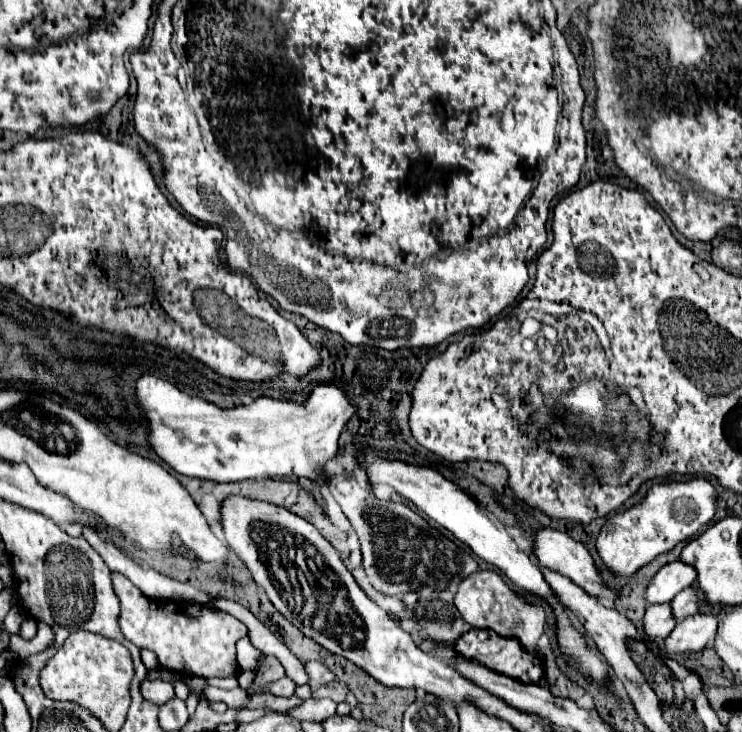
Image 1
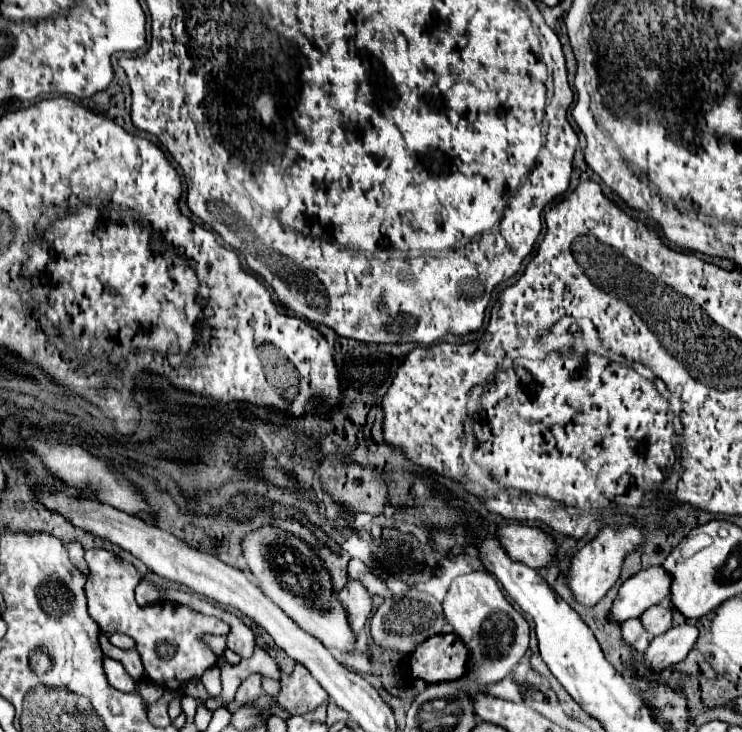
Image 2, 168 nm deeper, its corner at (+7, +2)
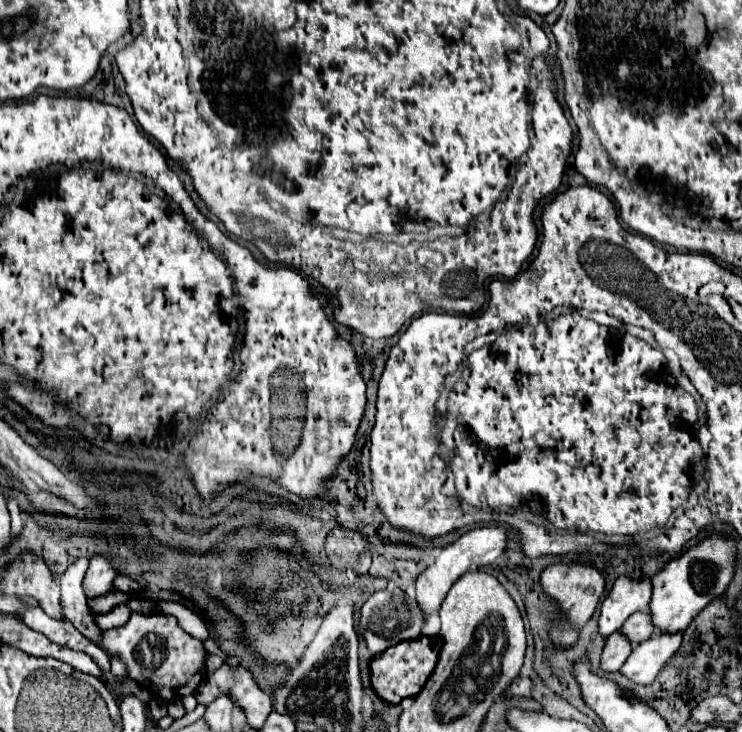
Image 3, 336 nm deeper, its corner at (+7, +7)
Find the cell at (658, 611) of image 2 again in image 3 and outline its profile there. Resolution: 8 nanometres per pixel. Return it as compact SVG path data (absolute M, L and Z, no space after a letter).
M634 613L632 617L628 617L624 621L624 625L620 627L620 633L632 643L638 645L646 639L650 639L654 635L656 629L652 629L652 625L648 625L648 613Z

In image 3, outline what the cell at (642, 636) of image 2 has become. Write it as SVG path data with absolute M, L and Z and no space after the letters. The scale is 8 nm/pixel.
M616 631L612 637L606 639L606 645L600 657L600 669L606 673L618 671L620 665L624 665L624 661L628 659L630 651L632 651L632 645L628 645L628 641L624 641L624 637L620 637L620 633Z

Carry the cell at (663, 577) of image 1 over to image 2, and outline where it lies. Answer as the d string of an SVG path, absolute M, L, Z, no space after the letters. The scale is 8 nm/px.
M662 566L640 570L632 578L628 578L618 590L618 598L612 606L616 622L642 616L644 610L670 596L670 586L672 574L666 572Z

